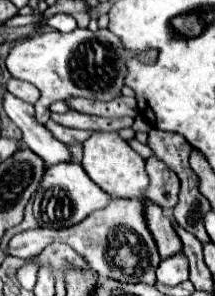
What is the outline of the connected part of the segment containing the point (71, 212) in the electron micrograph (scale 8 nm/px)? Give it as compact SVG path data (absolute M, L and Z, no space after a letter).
M55 164L43 174L43 180L33 194L33 214L41 228L69 228L85 220L91 212L107 206L109 196L87 178L79 164Z

